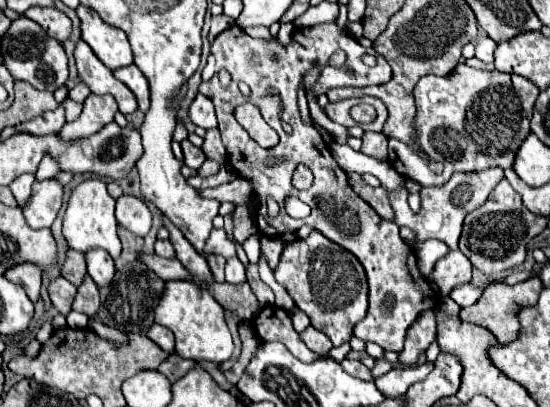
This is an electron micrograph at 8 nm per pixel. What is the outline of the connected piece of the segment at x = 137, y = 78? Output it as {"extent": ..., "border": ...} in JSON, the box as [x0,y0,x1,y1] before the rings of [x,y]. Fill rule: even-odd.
{"extent":[114,65,150,111],"border":[[[128,65],[128,67],[116,69],[114,77],[118,81],[122,81],[134,93],[134,97],[138,101],[138,109],[148,111],[148,107],[150,107],[150,87],[148,87],[148,81],[142,75],[142,71],[136,65]]]}

